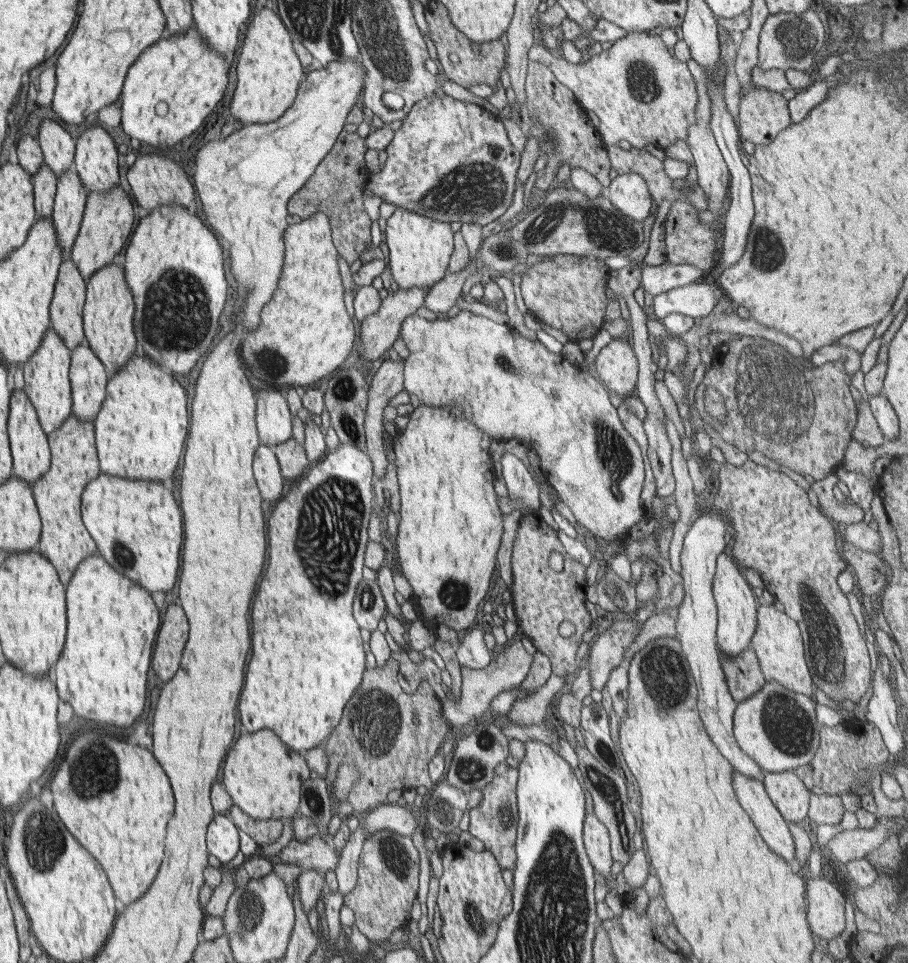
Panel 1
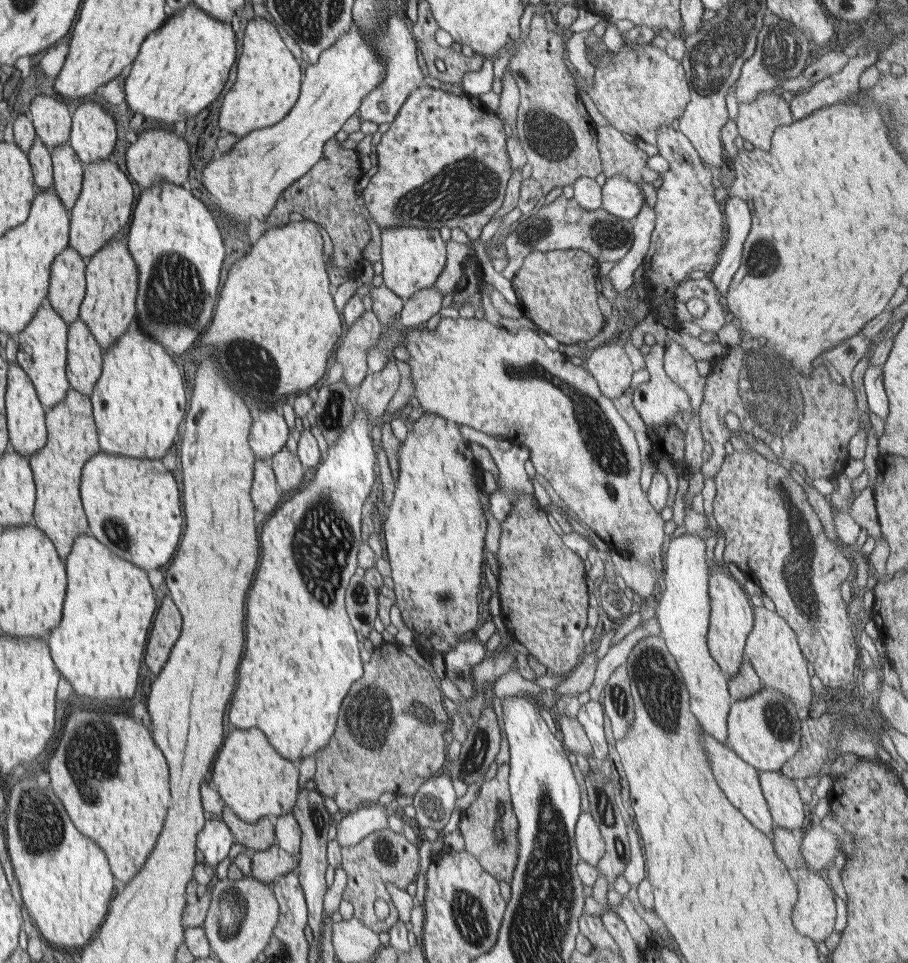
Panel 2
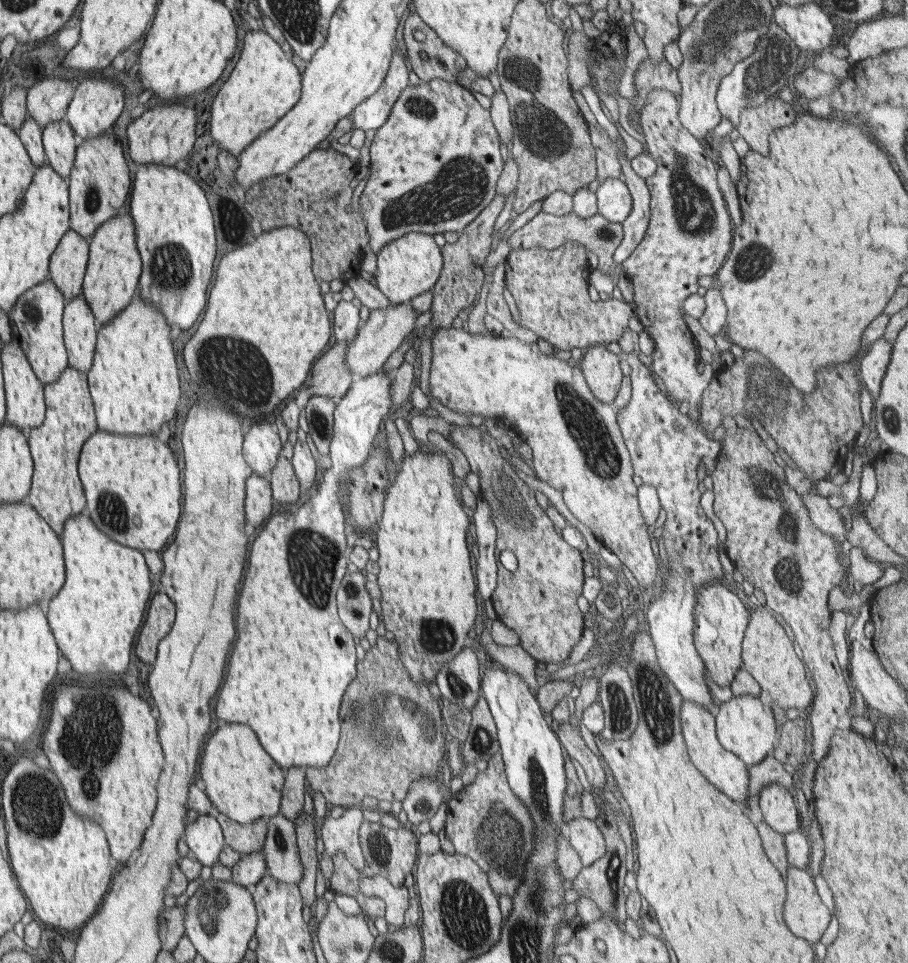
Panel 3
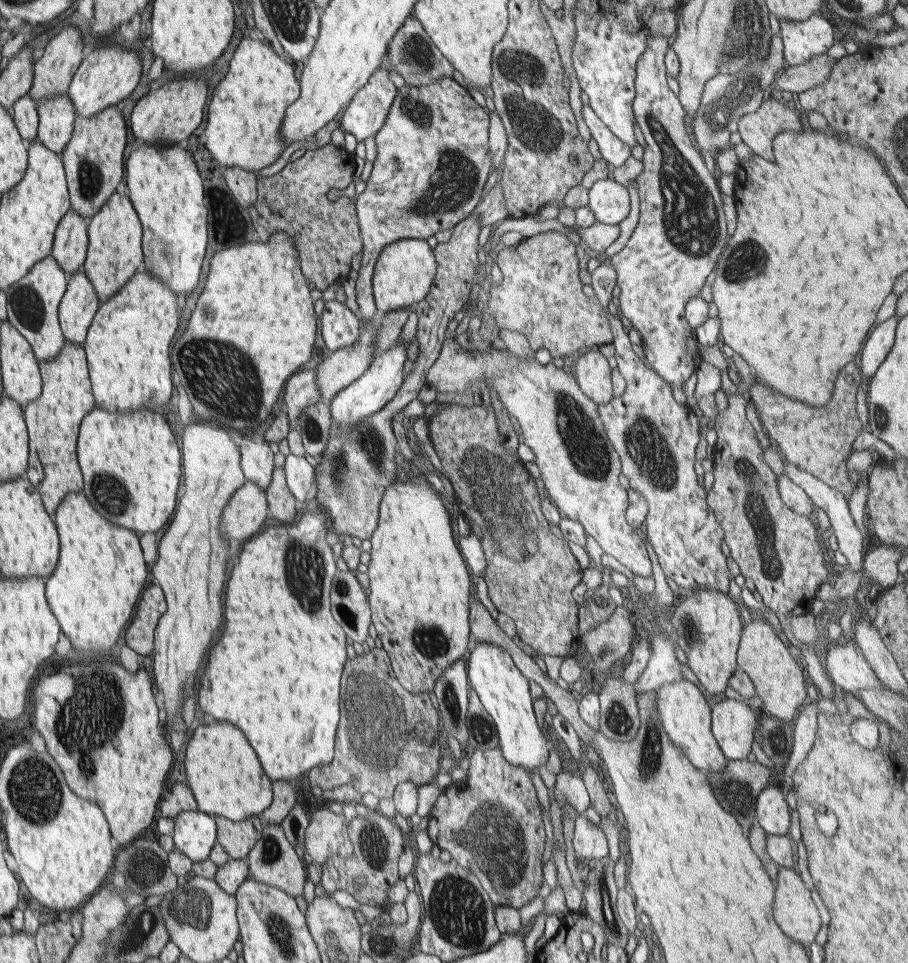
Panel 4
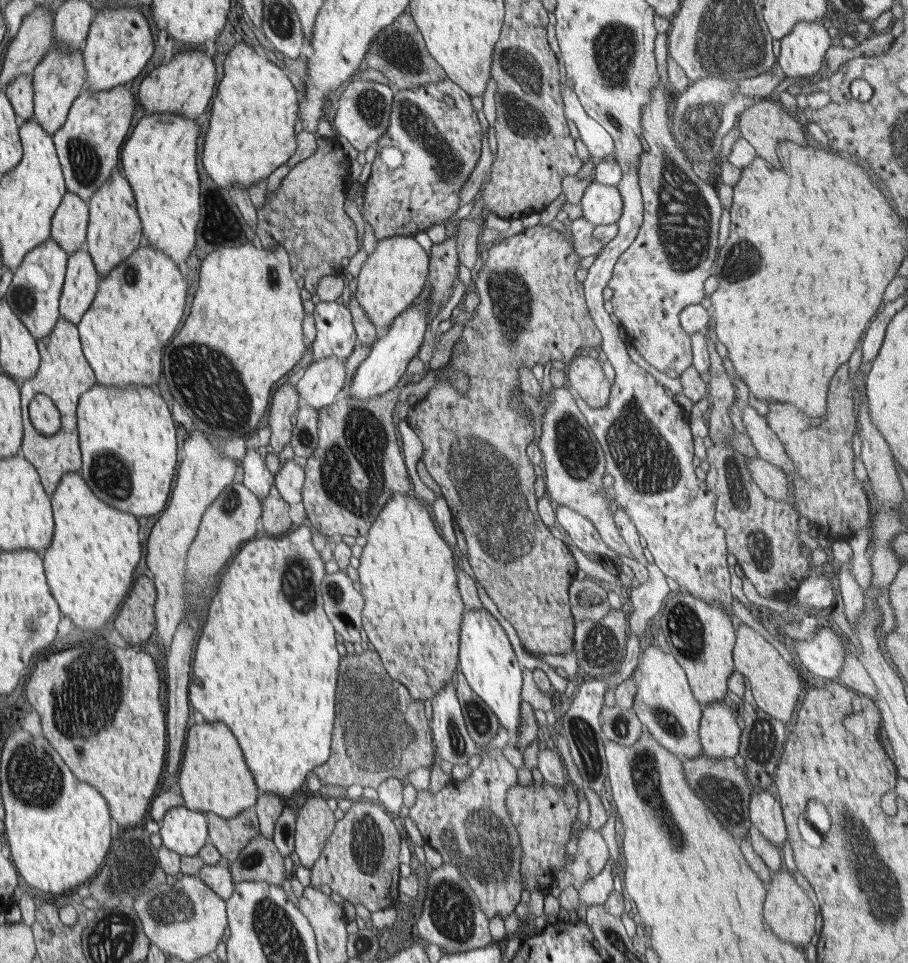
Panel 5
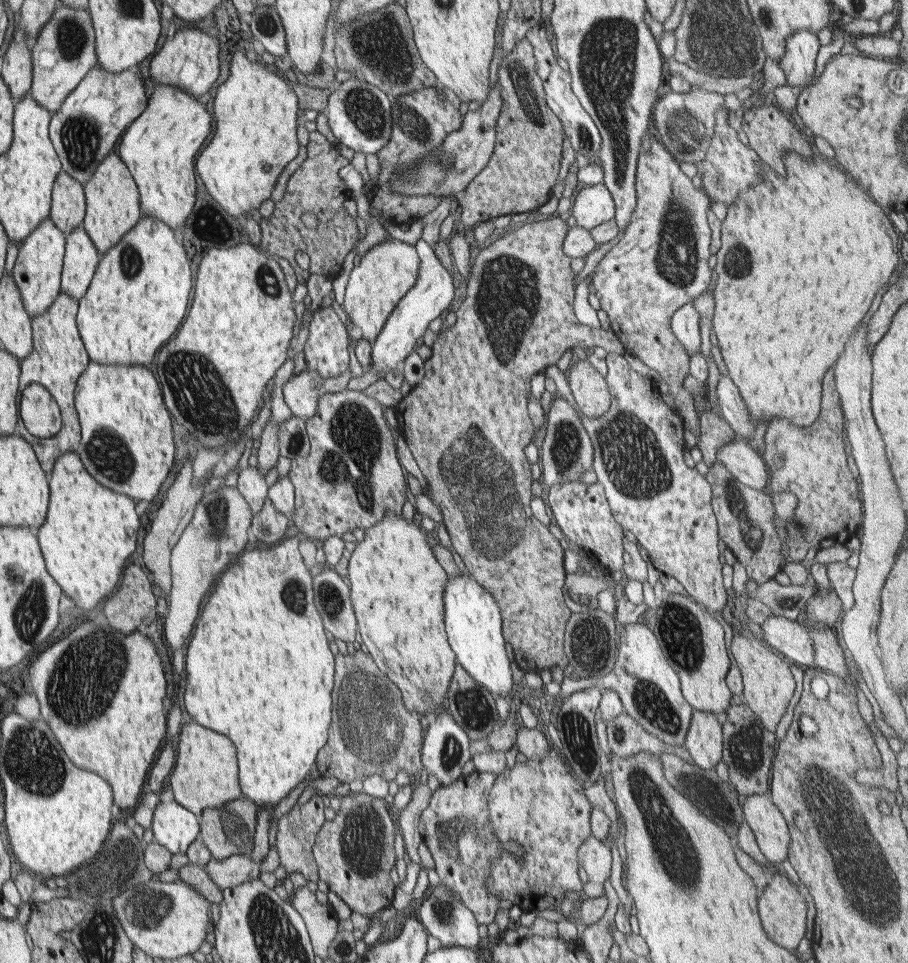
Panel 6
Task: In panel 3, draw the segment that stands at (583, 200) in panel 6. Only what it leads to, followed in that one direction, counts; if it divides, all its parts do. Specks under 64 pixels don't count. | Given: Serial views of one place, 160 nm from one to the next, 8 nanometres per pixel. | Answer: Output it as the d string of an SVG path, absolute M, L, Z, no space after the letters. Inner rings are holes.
M608 177L597 191L597 212L610 222L623 223L633 207L633 198L622 178Z

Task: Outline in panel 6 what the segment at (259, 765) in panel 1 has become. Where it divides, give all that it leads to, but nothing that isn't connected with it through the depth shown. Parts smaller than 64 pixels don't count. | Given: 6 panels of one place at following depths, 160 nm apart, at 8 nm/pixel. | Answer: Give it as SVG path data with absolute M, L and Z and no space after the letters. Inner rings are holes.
M192 720L177 729L178 750L175 767L170 775L174 800L200 817L206 809L218 809L231 801L240 801L243 794L239 782L240 766L237 748L225 734L210 730Z

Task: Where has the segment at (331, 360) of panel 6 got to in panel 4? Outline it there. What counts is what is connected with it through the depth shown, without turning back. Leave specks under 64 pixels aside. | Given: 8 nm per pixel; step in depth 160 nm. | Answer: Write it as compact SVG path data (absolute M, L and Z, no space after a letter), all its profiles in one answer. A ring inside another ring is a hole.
M325 301L321 319L320 332L330 352L354 346L360 340L360 320L347 305Z

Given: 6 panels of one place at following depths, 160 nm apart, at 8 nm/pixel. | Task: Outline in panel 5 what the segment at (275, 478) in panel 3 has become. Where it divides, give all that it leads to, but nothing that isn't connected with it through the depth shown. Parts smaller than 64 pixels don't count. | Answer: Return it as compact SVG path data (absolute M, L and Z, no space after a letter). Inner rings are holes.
M274 486L269 495L261 501L264 530L272 535L280 535L288 530L292 521L288 515L289 504L282 498L279 490Z

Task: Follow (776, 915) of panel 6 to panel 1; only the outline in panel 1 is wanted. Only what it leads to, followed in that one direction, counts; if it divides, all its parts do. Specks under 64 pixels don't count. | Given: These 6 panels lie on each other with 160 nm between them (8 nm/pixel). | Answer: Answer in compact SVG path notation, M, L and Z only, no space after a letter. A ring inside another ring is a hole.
M808 878L805 881L807 921L817 939L833 939L846 928L845 894L840 885L828 879Z

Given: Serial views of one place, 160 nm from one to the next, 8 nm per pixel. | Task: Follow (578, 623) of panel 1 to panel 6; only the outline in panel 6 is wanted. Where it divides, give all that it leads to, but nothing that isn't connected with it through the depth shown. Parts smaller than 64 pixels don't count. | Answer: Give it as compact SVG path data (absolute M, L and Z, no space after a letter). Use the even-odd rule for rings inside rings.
M555 214L554 216L534 219L533 223L525 222L519 228L507 234L498 233L492 241L489 241L489 245L481 250L473 260L471 273L467 278L467 295L460 308L456 310L457 319L454 326L449 329L444 328L440 332L438 340L434 342L434 346L431 348L430 359L424 362L424 379L412 388L406 398L400 400L394 410L398 419L398 427L402 430L402 436L410 446L413 457L418 463L418 468L426 478L428 486L430 486L434 504L442 511L444 524L449 532L453 548L461 556L471 576L477 579L489 591L490 596L494 598L494 602L497 602L498 610L501 611L504 638L506 642L512 644L515 661L525 673L540 672L541 670L554 668L554 666L568 669L569 664L568 657L564 652L564 635L566 623L572 613L567 604L564 603L564 590L562 590L567 573L564 566L565 546L531 512L531 500L534 496L530 492L530 486L532 486L533 478L531 463L524 454L524 448L534 441L534 432L537 432L528 415L530 380L532 376L544 372L552 365L556 365L564 356L566 350L576 347L578 320L574 310L575 273L570 268L572 259L563 251L563 242L568 229L569 226L566 223L565 216Z

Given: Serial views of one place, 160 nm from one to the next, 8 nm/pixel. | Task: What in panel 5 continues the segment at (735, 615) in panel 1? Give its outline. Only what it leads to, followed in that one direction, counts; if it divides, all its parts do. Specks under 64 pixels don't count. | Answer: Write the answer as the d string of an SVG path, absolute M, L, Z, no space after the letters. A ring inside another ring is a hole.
M682 591L667 599L660 618L660 630L671 648L671 654L685 670L690 691L703 707L713 702L728 701L727 682L735 671L733 648L736 633L725 610L718 603L710 604Z

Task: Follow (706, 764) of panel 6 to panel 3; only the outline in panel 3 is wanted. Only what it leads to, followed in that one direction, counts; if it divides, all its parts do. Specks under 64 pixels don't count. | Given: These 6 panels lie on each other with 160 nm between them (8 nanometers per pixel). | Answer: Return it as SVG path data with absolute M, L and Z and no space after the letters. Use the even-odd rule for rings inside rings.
M733 696L730 700L720 703L714 715L717 737L721 745L741 758L747 765L760 764L772 754L778 744L780 728L764 696Z

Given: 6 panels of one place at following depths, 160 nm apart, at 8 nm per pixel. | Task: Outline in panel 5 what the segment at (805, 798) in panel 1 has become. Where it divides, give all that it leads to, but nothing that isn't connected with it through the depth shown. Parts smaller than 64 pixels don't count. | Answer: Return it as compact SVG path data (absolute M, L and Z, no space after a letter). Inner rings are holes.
M755 790L749 802L751 824L778 850L787 840L787 827L781 802L774 798L773 790Z

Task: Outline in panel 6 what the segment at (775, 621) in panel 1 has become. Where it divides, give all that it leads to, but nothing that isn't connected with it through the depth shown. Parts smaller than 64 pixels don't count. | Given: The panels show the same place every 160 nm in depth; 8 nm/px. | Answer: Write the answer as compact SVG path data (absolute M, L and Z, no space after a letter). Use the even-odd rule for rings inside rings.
M742 632L740 636L734 634L730 642L730 652L743 676L743 700L757 714L764 728L775 731L796 690L796 683L788 665L789 660L774 648L763 646L753 636L742 636Z

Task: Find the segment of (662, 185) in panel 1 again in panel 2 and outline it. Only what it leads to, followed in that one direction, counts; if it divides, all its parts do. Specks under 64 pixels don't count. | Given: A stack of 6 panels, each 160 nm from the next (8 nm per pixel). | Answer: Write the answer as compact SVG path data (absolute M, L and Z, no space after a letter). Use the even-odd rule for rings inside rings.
M610 125L595 126L598 136L599 153L603 166L602 172L607 178L617 174L626 175L632 182L657 184L660 174L648 166L648 154L629 142Z

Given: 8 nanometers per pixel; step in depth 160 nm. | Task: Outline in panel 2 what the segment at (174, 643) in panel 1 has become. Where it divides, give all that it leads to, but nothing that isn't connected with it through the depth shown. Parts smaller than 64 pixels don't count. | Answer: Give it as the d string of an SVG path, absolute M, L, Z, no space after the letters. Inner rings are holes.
M164 597L154 621L153 632L150 633L149 648L146 649L145 656L146 666L154 674L160 674L169 662L171 650L183 632L183 625L184 618L173 598Z

